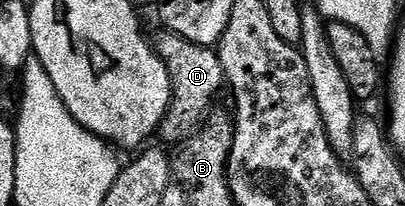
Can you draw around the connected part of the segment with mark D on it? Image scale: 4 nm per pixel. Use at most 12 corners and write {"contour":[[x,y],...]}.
{"contour":[[160,30],[154,47],[172,79],[165,145],[201,131],[225,91],[220,53]]}

